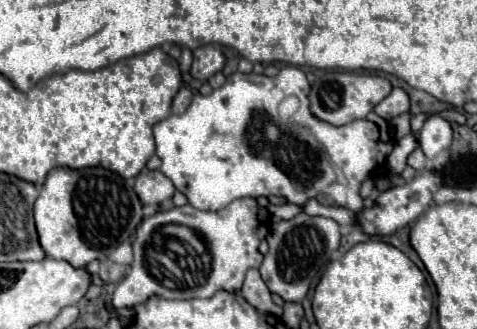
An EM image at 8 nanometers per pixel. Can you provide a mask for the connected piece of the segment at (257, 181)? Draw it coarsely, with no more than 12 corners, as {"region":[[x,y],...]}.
{"region":[[235,72],[153,126],[197,210],[359,212],[395,140],[311,114],[305,72]]}

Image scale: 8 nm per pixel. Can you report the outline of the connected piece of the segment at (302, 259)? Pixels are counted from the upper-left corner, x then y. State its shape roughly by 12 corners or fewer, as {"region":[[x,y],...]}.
{"region":[[335,220],[273,224],[259,268],[273,294],[301,302],[339,248]]}

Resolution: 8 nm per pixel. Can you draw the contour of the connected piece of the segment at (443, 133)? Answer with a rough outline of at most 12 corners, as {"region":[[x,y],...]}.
{"region":[[431,114],[419,144],[427,158],[451,144],[451,124]]}

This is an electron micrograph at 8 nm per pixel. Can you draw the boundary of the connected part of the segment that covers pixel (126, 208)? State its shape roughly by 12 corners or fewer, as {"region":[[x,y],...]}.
{"region":[[55,168],[33,206],[39,244],[85,268],[143,220],[105,168]]}

